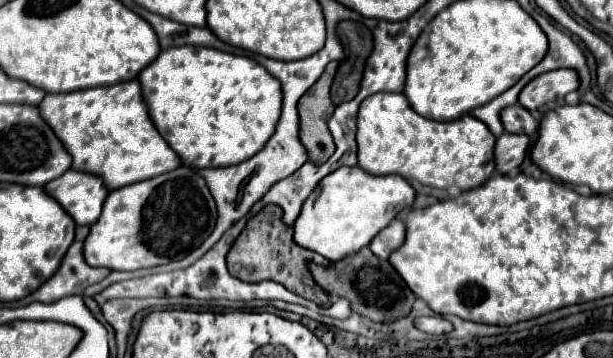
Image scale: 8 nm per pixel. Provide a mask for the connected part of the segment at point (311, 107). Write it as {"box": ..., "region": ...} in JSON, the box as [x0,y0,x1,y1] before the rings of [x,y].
{"box":[299,62,339,164],"region":[[[339,62],[327,64],[321,78],[307,90],[307,94],[299,100],[299,116],[301,116],[301,142],[307,148],[309,162],[325,164],[329,156],[335,152],[333,136],[327,128],[327,120],[331,118],[335,104],[331,102],[331,84],[335,78]]]}

